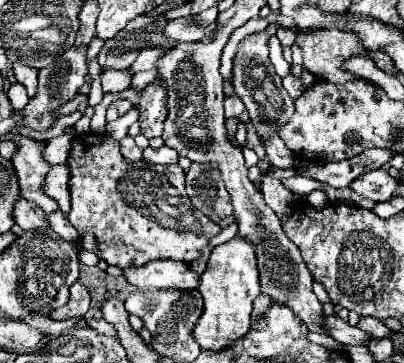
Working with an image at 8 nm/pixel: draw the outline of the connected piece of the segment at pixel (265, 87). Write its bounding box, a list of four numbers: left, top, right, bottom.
[233,24,295,142]

